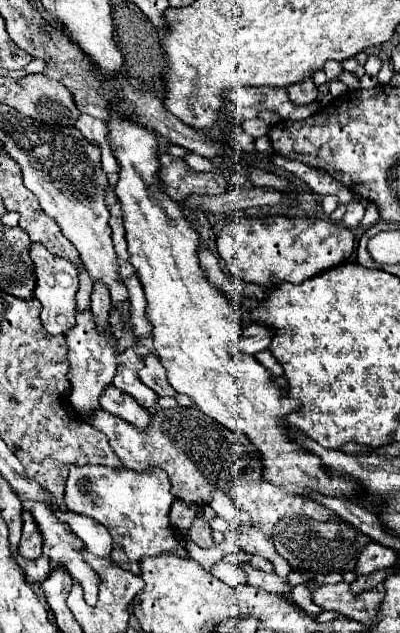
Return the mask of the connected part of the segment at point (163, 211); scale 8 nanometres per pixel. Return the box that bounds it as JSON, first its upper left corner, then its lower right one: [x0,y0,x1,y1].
[106,102,360,500]

